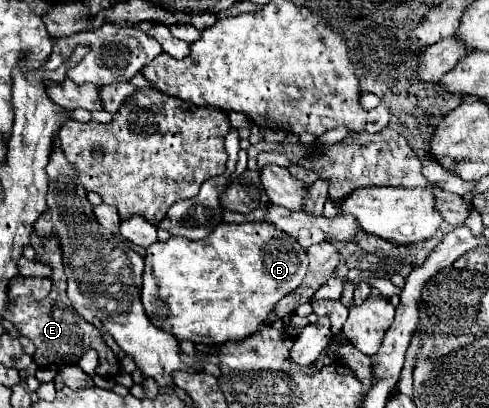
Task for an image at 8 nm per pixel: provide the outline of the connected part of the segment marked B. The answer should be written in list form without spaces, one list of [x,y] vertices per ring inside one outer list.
[[[252,221],[252,223],[220,223],[220,227],[216,227],[216,231],[212,231],[212,235],[208,235],[208,239],[202,241],[190,241],[186,237],[170,237],[164,243],[154,243],[152,247],[146,249],[144,255],[144,285],[142,285],[142,303],[146,309],[148,319],[160,327],[162,331],[168,331],[170,335],[174,335],[178,341],[192,341],[192,343],[226,343],[226,341],[240,341],[246,339],[248,335],[256,333],[256,329],[260,329],[266,321],[266,315],[272,313],[272,307],[288,293],[292,293],[304,279],[306,275],[306,267],[308,267],[308,255],[306,251],[300,247],[300,243],[296,243],[296,239],[292,239],[288,233],[276,229],[272,223],[268,221]]]

